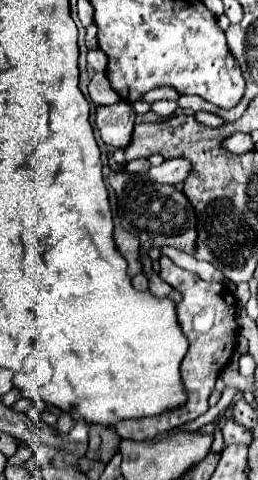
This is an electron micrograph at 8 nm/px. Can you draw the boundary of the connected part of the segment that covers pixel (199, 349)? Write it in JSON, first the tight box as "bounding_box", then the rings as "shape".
{"bounding_box":[116,256,238,442],"shape":[[[168,256],[160,258],[160,278],[182,294],[182,302],[176,306],[176,310],[178,310],[180,326],[190,340],[190,350],[182,362],[182,380],[184,380],[184,386],[188,392],[188,402],[186,402],[186,406],[182,406],[174,412],[166,412],[162,416],[120,422],[116,426],[116,434],[126,440],[138,440],[138,442],[152,440],[154,436],[160,436],[168,430],[180,428],[182,424],[202,416],[208,410],[208,398],[214,390],[218,374],[222,372],[222,368],[228,364],[230,356],[234,354],[234,340],[238,334],[234,294],[224,284],[206,282],[206,280],[198,278],[196,274],[178,268]]]}

